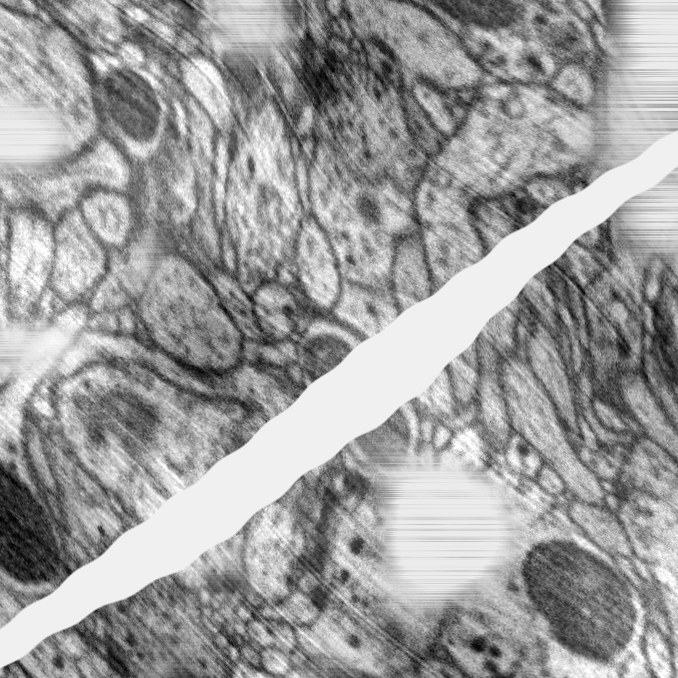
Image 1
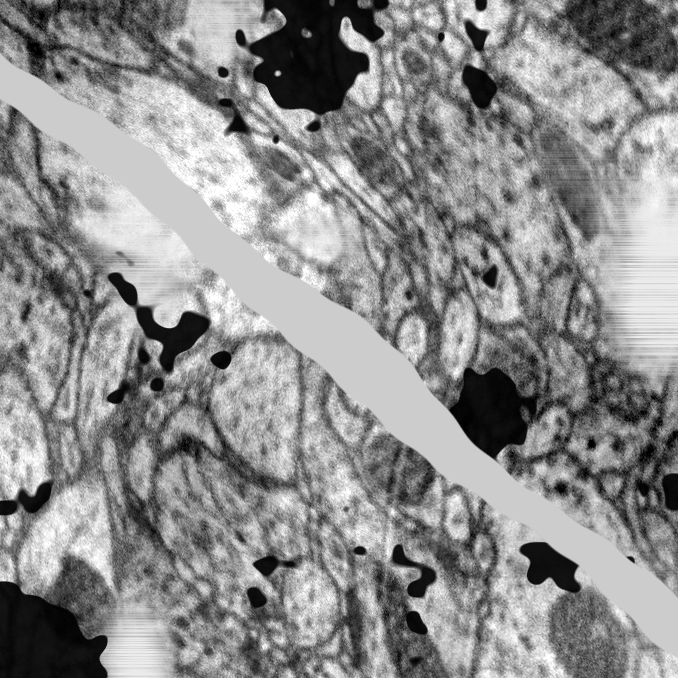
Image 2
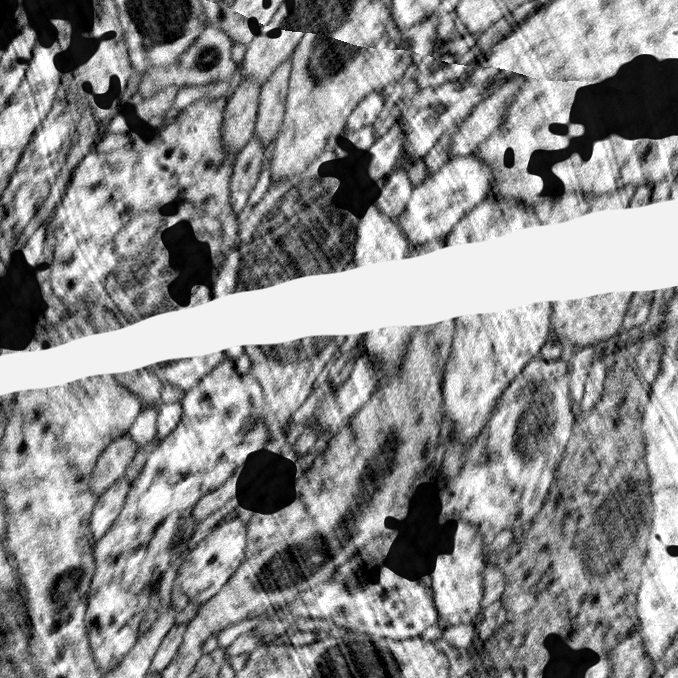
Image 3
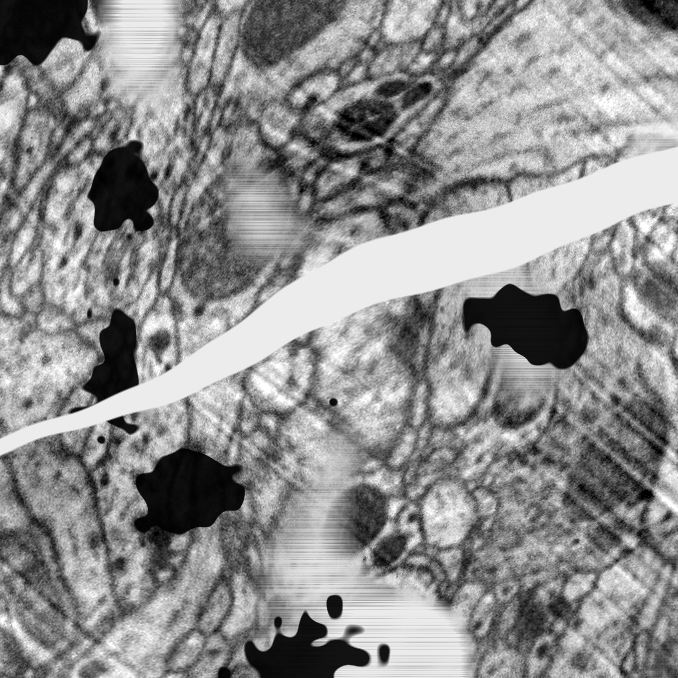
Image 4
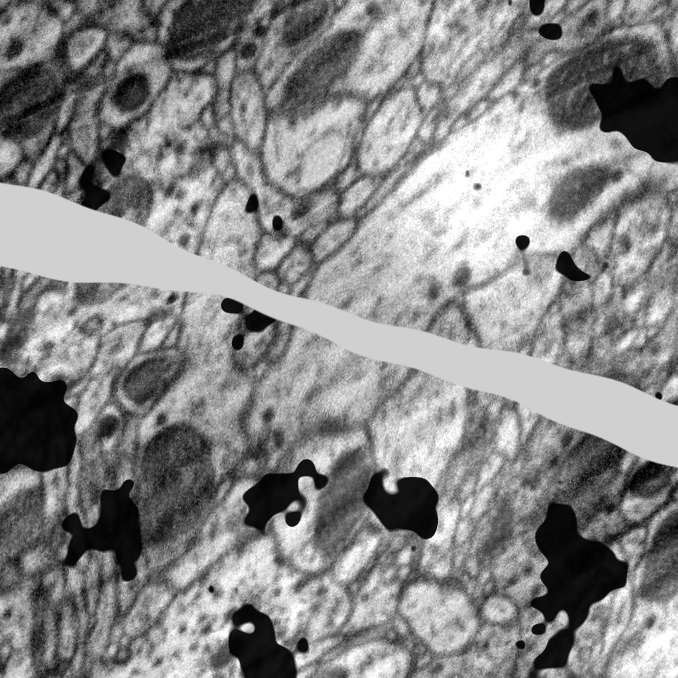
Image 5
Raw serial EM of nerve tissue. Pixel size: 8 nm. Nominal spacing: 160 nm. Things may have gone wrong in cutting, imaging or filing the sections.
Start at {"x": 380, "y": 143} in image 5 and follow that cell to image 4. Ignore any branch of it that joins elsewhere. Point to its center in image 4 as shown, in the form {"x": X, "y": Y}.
{"x": 415, "y": 4}

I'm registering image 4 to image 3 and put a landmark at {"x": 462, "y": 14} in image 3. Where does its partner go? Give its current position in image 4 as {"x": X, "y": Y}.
{"x": 455, "y": 18}

